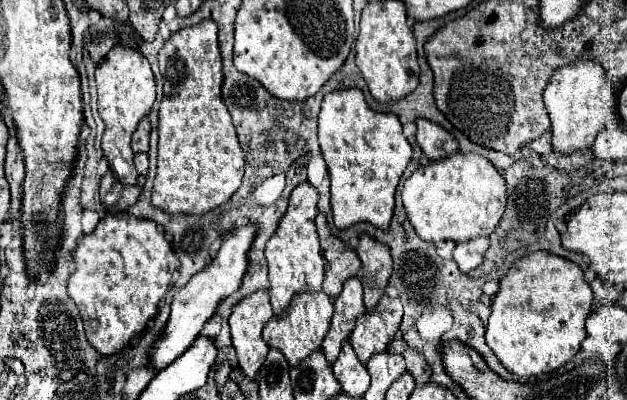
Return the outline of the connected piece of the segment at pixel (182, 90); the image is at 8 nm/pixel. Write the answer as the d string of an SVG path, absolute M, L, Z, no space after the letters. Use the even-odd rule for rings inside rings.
M203 20L171 34L159 50L159 70L165 88L159 106L159 158L151 202L169 214L203 214L227 202L243 178L243 150L221 98L217 24Z

